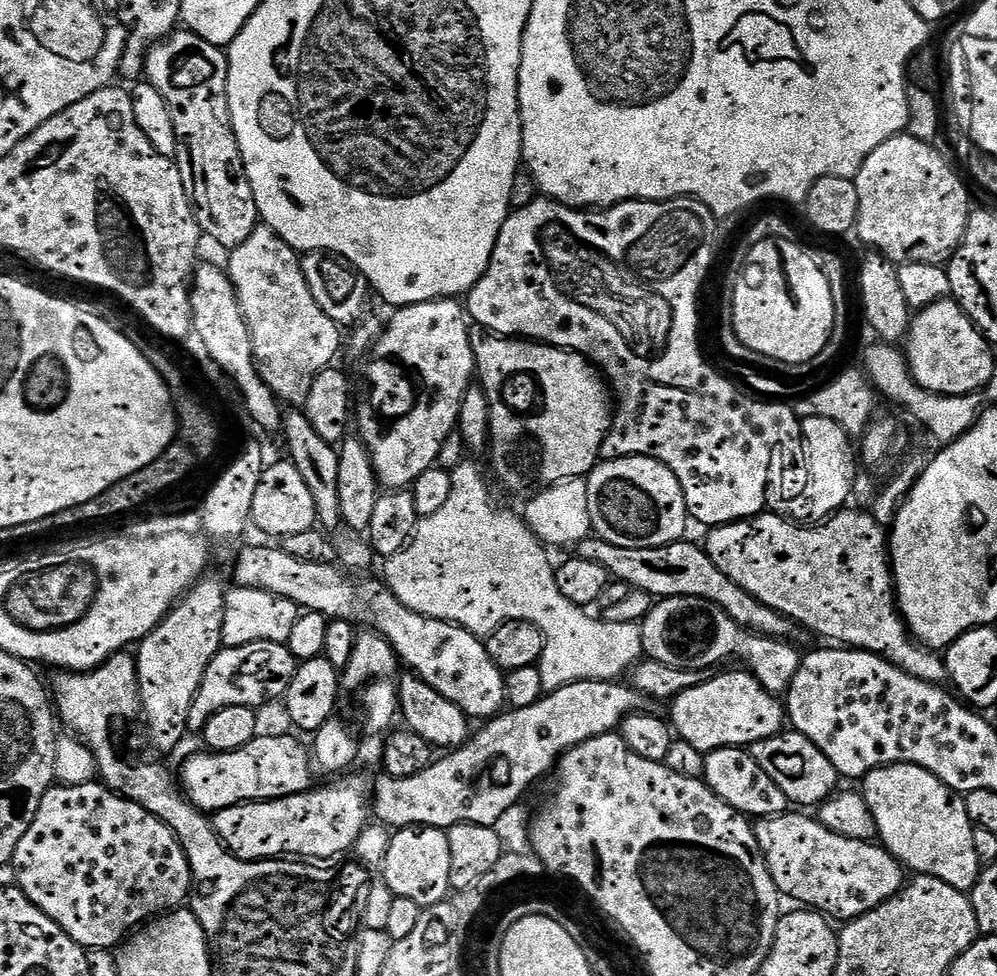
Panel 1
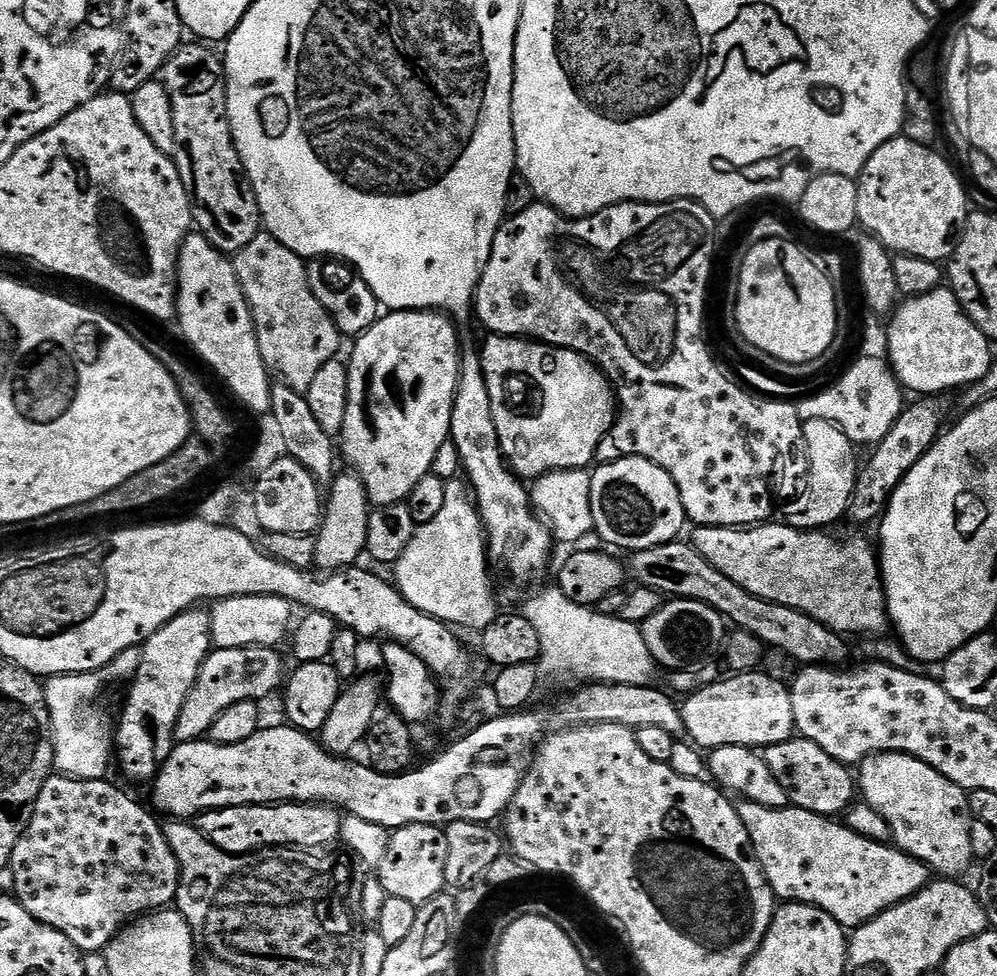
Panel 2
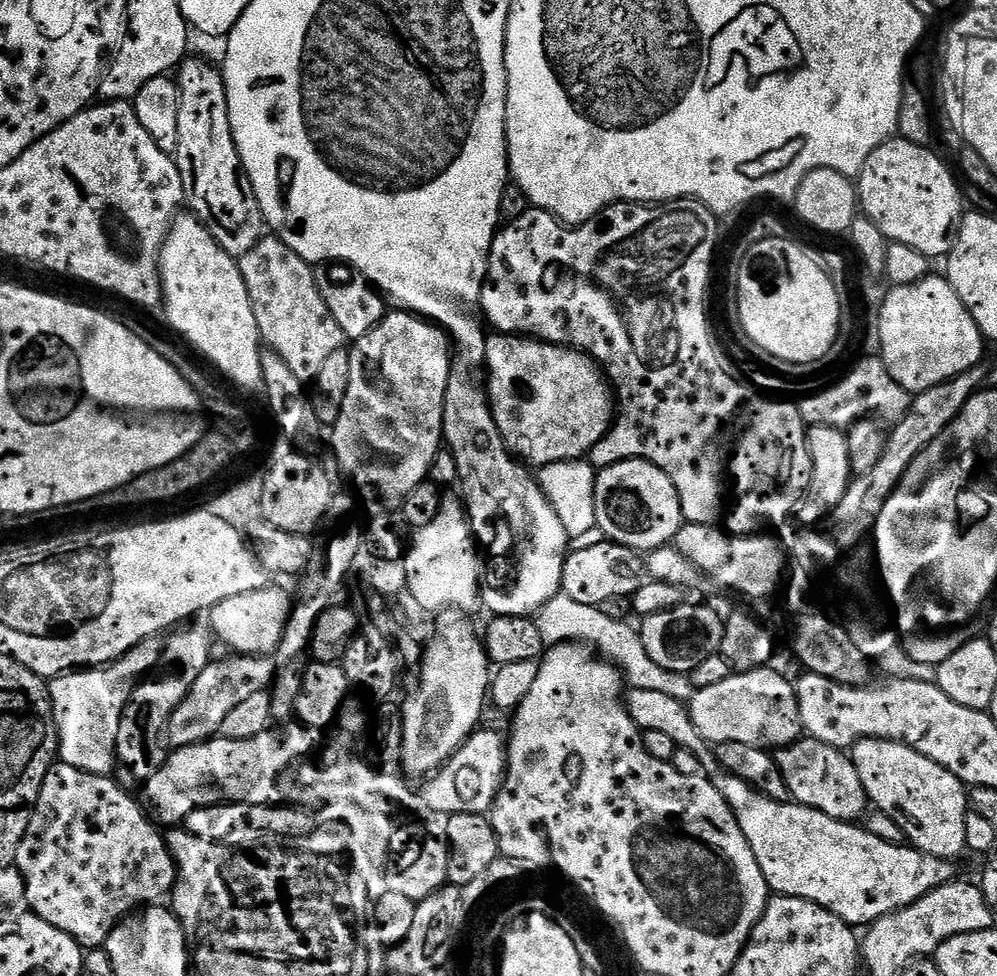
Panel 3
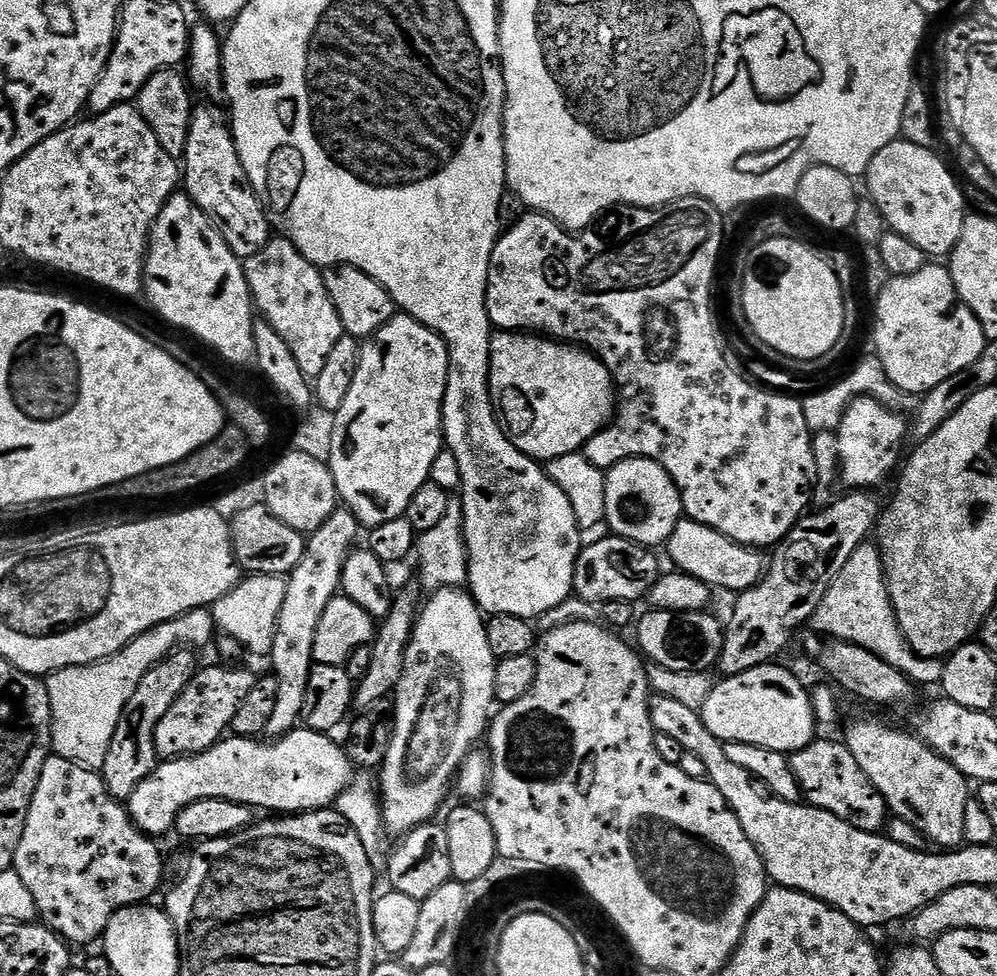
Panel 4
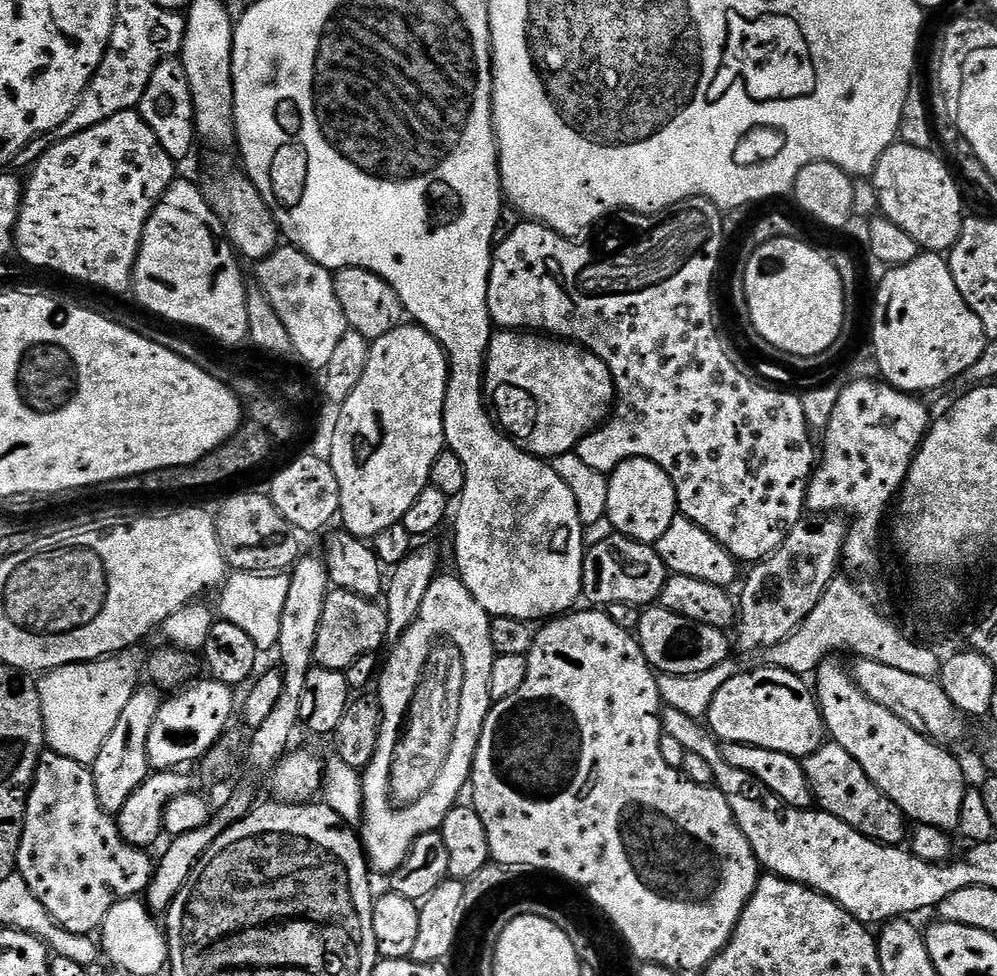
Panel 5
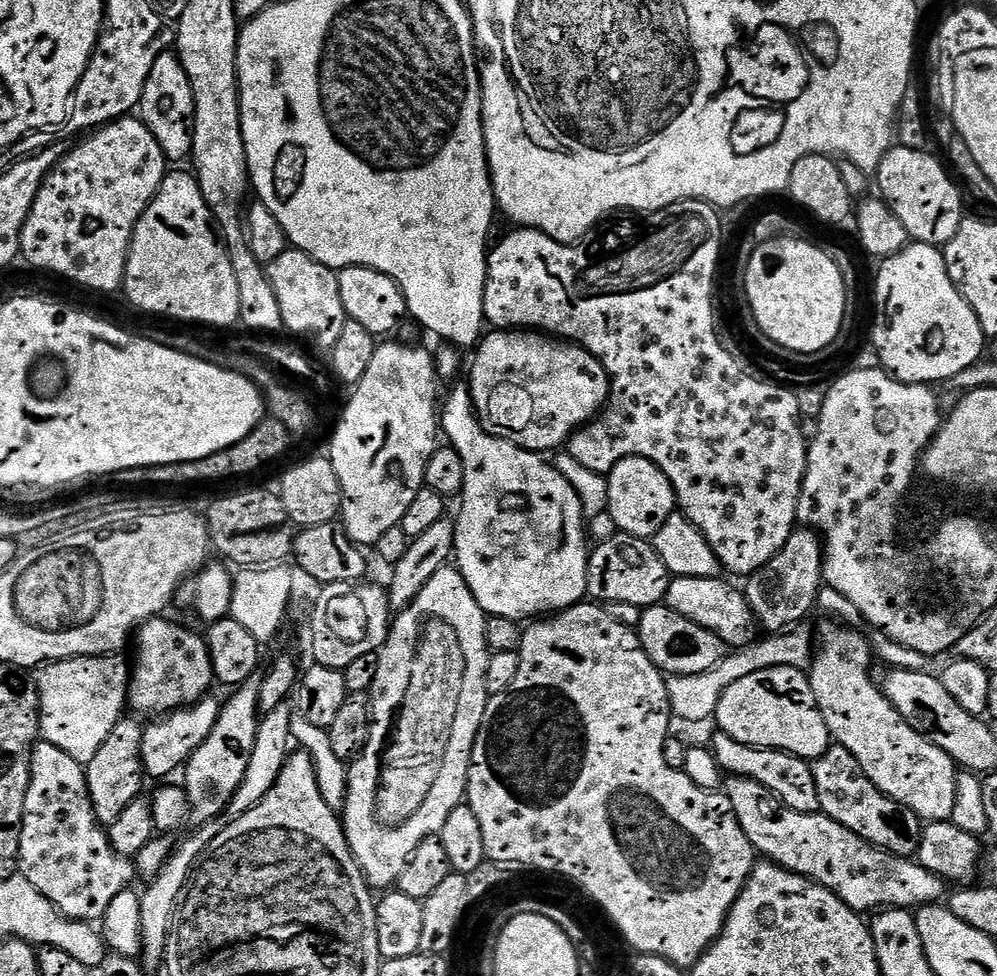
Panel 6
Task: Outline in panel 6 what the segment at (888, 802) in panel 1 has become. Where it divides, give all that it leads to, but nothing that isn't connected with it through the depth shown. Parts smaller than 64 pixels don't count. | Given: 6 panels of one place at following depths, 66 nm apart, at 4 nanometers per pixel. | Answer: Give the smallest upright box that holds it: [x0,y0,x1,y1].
[810,618,958,821]

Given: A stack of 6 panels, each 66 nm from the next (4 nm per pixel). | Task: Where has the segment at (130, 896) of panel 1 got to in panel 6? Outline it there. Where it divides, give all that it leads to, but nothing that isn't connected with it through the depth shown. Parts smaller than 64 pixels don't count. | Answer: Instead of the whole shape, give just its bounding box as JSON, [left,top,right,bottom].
[20,742,137,921]

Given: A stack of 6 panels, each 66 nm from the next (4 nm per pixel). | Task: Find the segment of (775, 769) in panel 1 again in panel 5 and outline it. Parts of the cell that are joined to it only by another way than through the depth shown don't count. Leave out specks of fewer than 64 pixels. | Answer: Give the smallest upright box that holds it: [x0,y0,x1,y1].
[803,742,906,845]

